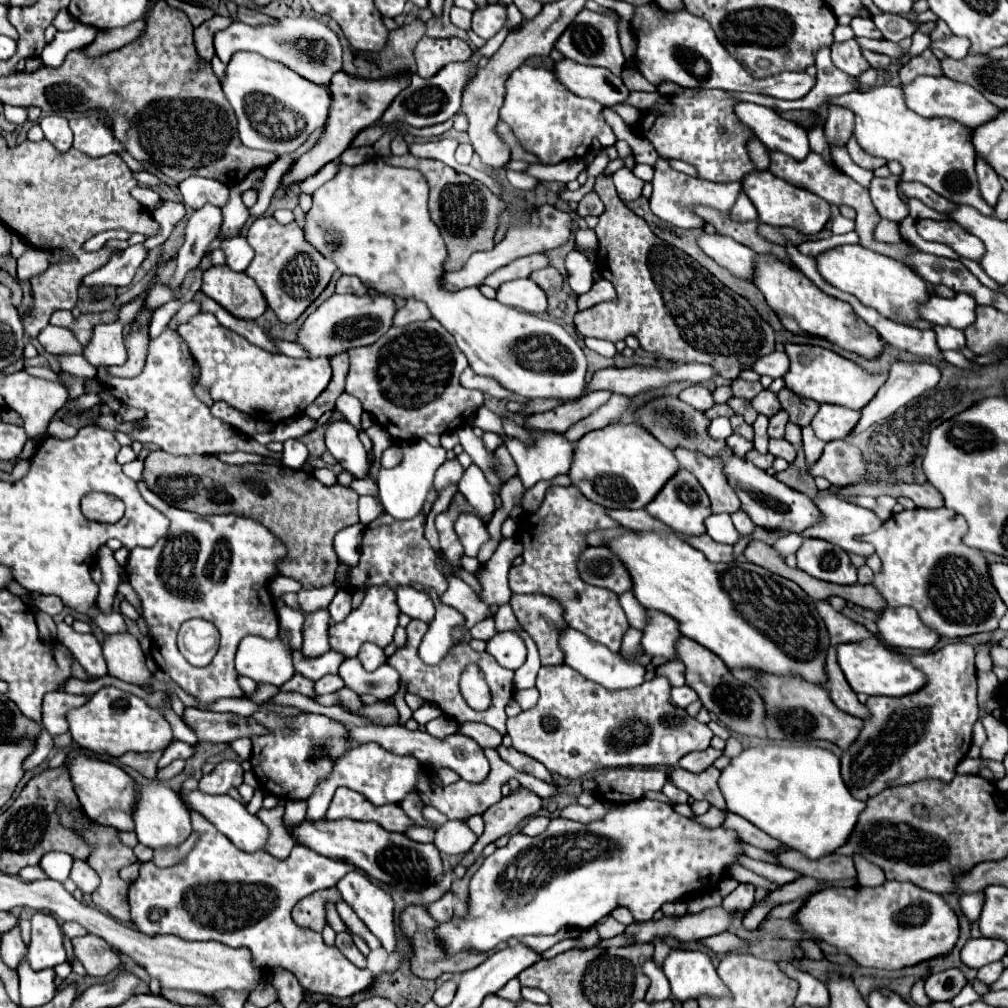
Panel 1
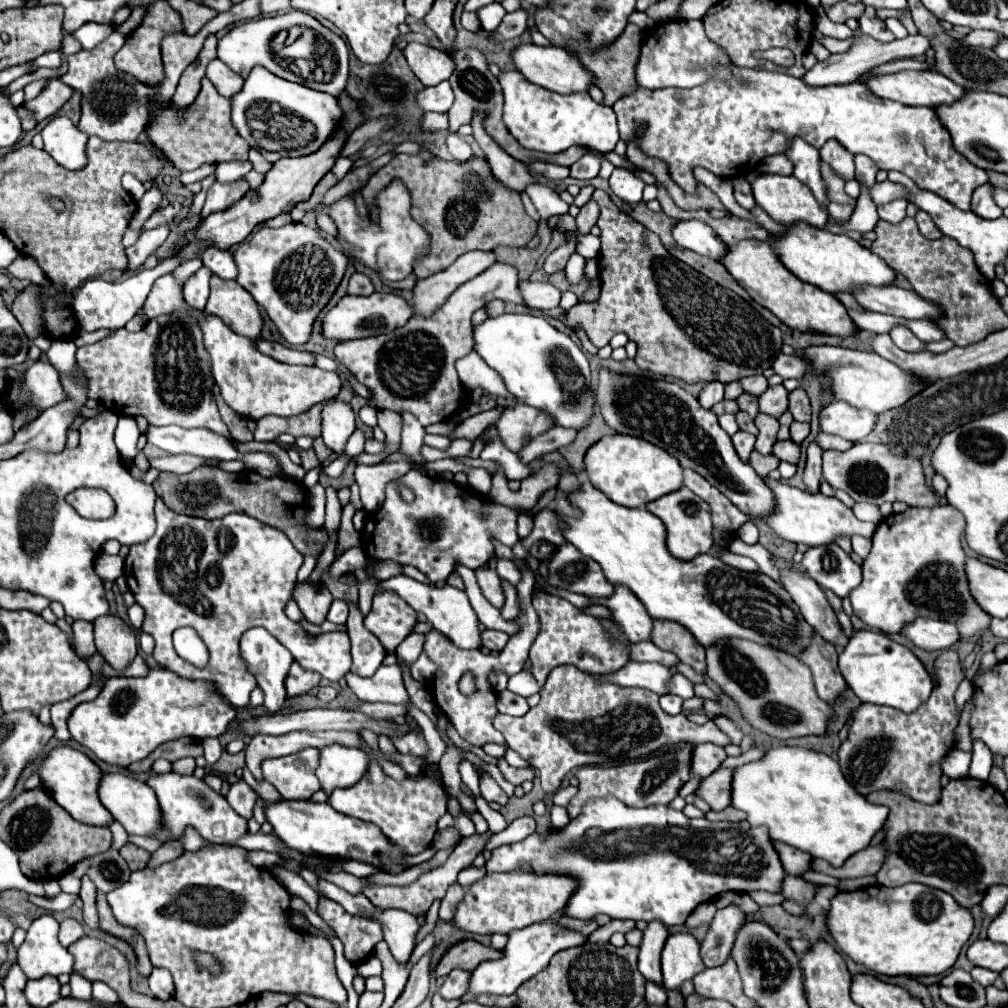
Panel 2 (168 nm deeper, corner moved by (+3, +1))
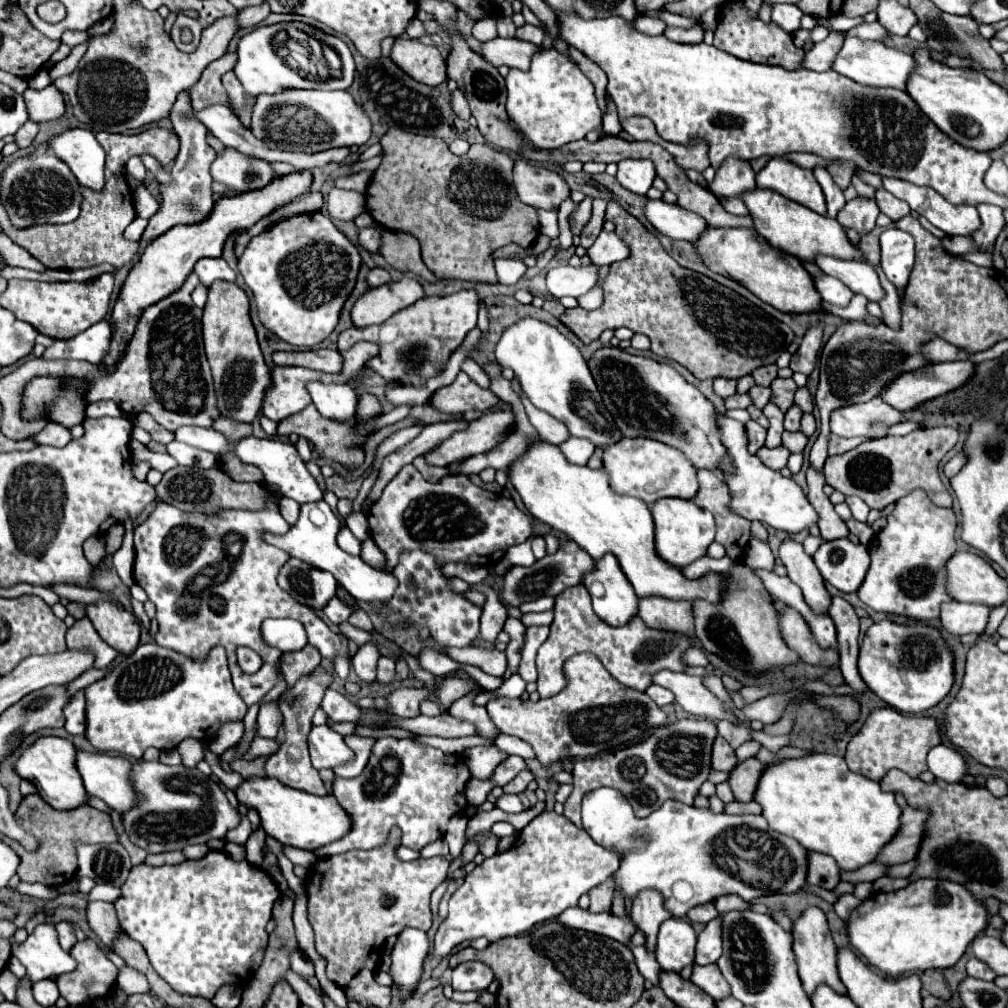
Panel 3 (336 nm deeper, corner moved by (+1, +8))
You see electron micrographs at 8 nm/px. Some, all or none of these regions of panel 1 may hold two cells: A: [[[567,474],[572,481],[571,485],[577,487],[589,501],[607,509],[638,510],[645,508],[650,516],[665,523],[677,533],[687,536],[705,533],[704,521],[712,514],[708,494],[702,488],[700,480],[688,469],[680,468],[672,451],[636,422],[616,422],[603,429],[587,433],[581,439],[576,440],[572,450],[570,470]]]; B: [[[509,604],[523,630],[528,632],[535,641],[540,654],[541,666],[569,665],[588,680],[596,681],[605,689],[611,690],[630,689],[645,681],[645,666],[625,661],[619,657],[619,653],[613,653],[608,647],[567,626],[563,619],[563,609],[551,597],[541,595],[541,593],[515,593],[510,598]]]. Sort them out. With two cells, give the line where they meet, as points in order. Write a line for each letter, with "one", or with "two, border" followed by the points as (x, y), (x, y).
A: two, border (679, 468), (664, 482), (663, 486), (645, 507)
B: two, border (566, 626), (563, 625), (556, 632), (556, 644), (563, 654), (563, 663)

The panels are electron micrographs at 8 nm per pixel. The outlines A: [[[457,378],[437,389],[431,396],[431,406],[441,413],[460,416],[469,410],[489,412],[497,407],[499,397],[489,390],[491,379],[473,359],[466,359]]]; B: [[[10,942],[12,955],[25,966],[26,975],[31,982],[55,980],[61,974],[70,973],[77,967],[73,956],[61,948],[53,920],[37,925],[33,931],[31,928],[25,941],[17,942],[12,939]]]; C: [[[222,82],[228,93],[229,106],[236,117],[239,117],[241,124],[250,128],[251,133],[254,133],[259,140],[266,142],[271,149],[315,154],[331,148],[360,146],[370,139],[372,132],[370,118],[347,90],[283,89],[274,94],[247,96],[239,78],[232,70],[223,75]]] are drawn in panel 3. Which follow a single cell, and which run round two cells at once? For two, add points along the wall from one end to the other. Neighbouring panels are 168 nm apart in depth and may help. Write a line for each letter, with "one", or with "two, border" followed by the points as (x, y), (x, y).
A: two, border (462, 371), (464, 370), (480, 386), (488, 389)
B: one
C: two, border (256, 96), (251, 107), (250, 127)

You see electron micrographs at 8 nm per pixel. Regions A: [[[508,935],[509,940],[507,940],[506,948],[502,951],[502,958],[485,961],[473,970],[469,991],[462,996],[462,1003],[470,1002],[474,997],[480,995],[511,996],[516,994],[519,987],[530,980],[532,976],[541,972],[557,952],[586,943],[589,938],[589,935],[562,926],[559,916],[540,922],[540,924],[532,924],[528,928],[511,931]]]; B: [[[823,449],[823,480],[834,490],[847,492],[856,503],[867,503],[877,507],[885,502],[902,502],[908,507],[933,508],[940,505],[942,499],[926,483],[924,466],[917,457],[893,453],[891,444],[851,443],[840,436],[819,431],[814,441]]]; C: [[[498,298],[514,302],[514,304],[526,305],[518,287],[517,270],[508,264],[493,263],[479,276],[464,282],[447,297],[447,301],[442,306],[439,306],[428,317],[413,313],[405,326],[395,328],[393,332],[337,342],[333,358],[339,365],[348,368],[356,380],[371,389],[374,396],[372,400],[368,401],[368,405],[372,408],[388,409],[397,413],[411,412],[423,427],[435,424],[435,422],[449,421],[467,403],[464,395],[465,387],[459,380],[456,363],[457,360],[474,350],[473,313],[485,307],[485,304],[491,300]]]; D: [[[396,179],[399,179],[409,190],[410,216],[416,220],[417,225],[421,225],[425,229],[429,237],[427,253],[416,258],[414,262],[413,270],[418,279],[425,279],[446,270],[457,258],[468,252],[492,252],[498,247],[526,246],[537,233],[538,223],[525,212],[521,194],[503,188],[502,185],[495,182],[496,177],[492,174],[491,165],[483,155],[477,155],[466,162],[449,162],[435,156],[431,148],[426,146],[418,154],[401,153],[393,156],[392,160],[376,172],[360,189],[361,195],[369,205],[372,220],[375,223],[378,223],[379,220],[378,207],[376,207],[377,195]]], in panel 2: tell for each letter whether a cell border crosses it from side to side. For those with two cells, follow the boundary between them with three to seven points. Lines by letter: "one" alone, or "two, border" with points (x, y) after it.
A: one
B: two, border (854, 444), (843, 451), (837, 449), (823, 451)
C: one
D: one

